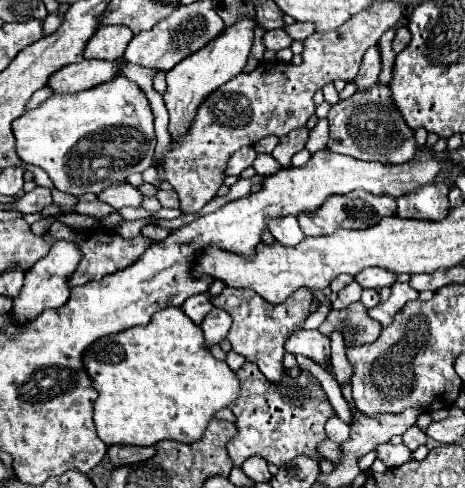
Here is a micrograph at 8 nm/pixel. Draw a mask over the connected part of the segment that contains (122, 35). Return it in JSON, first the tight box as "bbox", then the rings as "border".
{"bbox":[85,26,133,60],"border":[[[99,26],[85,46],[85,58],[119,60],[133,38],[127,26]]]}

